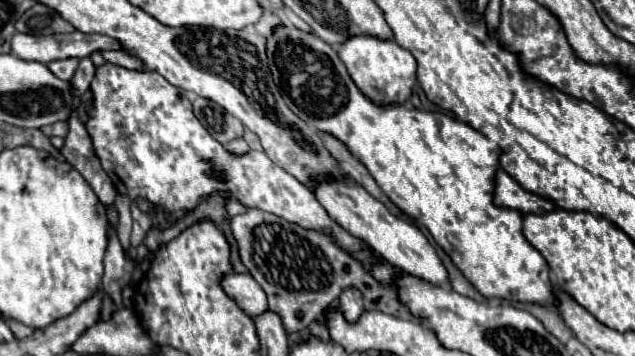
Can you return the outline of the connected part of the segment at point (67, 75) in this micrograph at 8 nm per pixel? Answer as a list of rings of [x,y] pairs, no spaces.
[[[63,59],[63,61],[51,61],[51,63],[47,63],[47,67],[49,67],[59,79],[65,79],[65,81],[69,81],[69,79],[73,77],[77,65],[79,65],[77,59]]]

